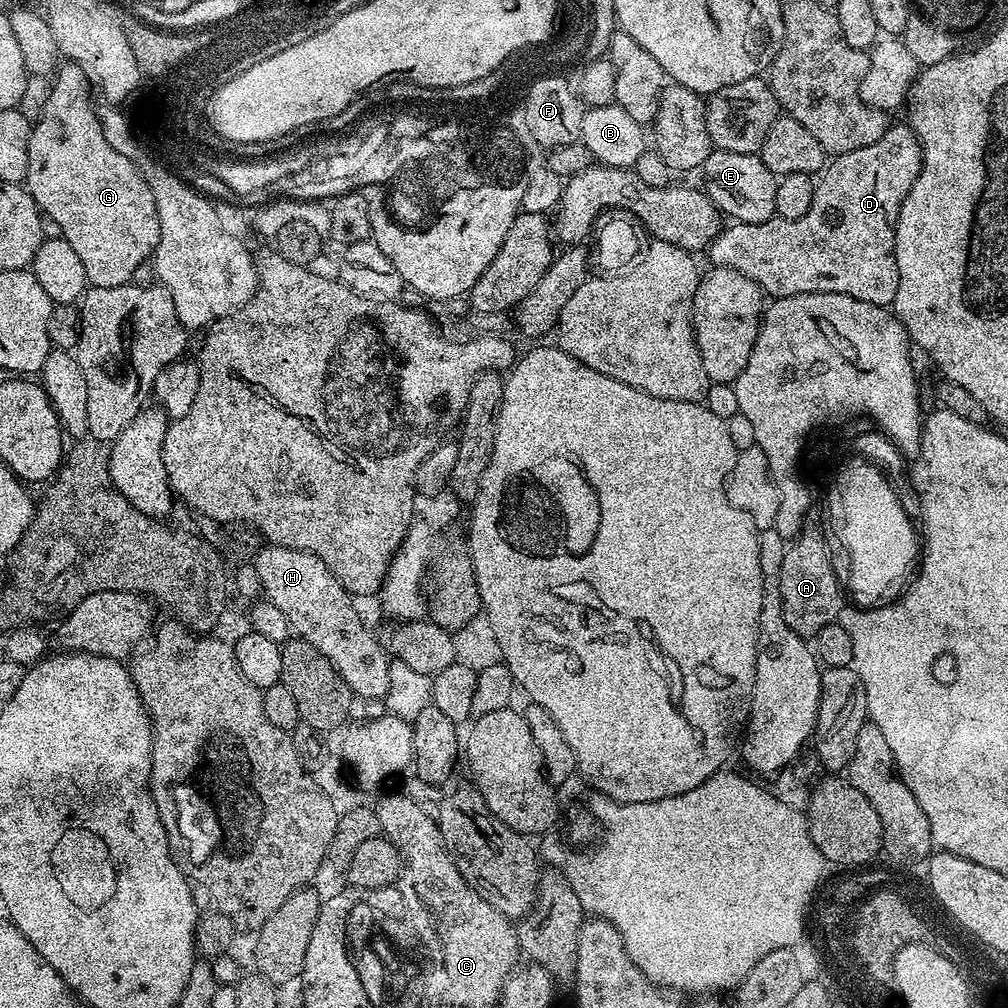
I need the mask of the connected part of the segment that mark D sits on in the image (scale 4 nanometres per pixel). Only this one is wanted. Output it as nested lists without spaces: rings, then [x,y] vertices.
[[[893,123],[886,134],[878,138],[878,142],[870,142],[870,146],[862,146],[862,150],[850,150],[835,157],[823,169],[816,186],[814,202],[810,210],[802,214],[802,218],[773,218],[761,224],[729,223],[721,227],[720,233],[713,238],[706,249],[706,255],[713,260],[713,265],[738,270],[738,274],[757,284],[761,293],[772,298],[807,292],[833,292],[858,298],[862,302],[891,306],[898,294],[900,277],[894,254],[898,214],[923,164],[924,152],[920,148],[920,139],[912,133],[907,123]]]

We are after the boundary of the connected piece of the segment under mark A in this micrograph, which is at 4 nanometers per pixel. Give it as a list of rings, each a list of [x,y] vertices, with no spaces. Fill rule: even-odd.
[[[805,527],[785,548],[788,549],[780,560],[780,568],[778,567],[784,617],[790,630],[805,638],[815,638],[822,626],[837,623],[840,619],[840,610],[846,604],[846,596],[844,600],[840,593],[842,580],[841,577],[840,580],[836,577],[836,568],[832,565],[828,544],[818,529]]]

